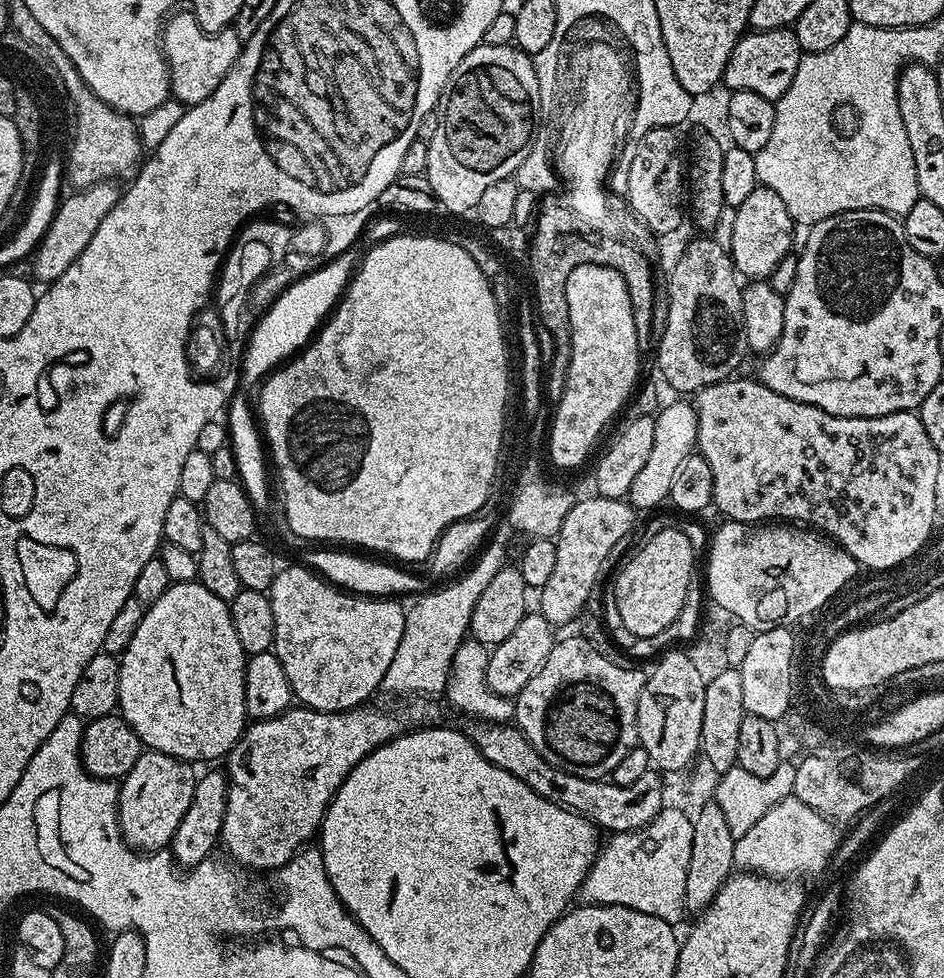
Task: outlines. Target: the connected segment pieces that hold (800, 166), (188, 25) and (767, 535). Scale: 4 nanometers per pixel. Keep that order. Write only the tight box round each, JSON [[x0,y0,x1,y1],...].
[[755,23,924,226],[162,11,242,106],[706,520,857,632]]

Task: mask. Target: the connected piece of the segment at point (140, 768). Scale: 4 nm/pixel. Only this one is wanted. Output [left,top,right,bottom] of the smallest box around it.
[116,751,198,853]

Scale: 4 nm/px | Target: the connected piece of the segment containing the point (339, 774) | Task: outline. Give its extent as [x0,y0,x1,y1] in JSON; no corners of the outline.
[220,698,432,870]

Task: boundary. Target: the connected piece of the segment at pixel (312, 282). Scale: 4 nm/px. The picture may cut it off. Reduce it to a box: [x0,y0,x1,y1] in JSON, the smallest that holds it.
[242,250,358,383]

